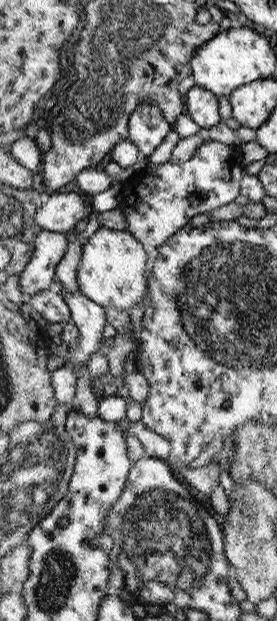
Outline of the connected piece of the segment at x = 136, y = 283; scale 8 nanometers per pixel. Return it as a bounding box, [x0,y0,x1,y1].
[79,227,150,311]

